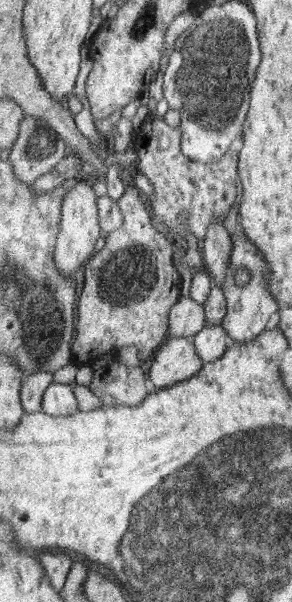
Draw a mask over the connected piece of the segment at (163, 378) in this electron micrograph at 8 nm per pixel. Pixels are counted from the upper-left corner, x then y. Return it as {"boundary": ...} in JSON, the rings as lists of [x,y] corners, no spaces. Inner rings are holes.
{"boundary":[[[170,337],[166,344],[161,346],[157,355],[152,358],[150,371],[150,380],[154,382],[155,389],[164,389],[174,386],[174,384],[182,383],[196,376],[202,370],[205,362],[195,348],[192,337],[186,338]]]}

